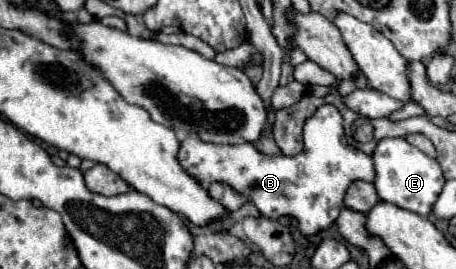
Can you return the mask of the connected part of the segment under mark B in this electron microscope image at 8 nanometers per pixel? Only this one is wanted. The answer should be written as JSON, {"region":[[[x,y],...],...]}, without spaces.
{"region":[[[321,106],[315,116],[305,122],[305,148],[297,156],[265,156],[251,144],[211,144],[199,138],[187,138],[179,150],[181,166],[201,184],[223,182],[237,192],[249,196],[259,212],[267,218],[291,216],[299,222],[299,230],[311,236],[329,228],[341,208],[343,196],[351,182],[375,180],[375,164],[371,154],[347,144],[343,134],[343,118],[335,106]]]}

